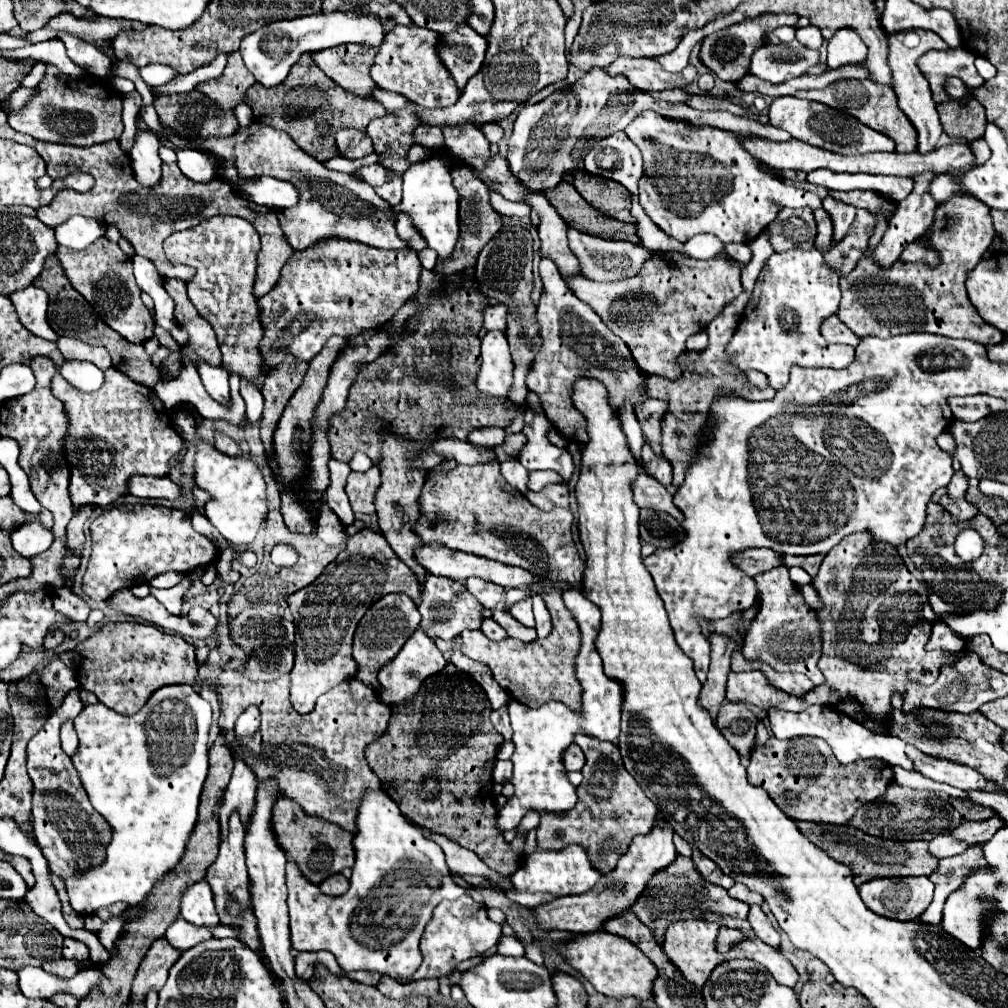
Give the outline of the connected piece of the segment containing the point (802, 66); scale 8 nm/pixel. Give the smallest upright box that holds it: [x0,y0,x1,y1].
[750,39,820,83]

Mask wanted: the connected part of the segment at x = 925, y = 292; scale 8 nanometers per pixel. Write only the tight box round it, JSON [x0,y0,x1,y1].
[838,197,1004,345]

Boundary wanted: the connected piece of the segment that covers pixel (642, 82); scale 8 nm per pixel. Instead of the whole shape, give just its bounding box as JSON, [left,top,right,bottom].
[608,57,698,91]

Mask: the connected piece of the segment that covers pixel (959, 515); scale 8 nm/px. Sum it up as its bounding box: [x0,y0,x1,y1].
[942,497,978,521]

